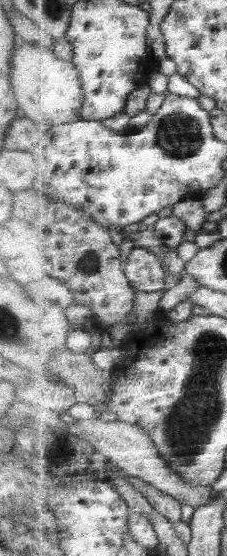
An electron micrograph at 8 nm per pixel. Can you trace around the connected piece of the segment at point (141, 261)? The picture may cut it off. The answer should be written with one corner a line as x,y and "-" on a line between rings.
135,247
130,252
125,274
134,288
144,292
167,290
171,284
168,276
164,275
162,261
152,251
142,247

